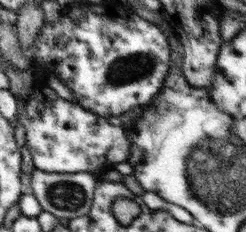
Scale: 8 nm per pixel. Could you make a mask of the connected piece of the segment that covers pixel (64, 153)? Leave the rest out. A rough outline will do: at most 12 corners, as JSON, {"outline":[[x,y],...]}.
{"outline":[[37,83],[18,122],[34,168],[126,162],[122,125]]}

